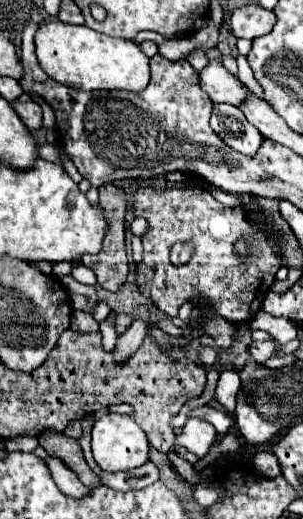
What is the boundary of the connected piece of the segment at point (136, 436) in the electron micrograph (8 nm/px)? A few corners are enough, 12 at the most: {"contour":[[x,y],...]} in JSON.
{"contour":[[108,413],[92,427],[100,469],[144,465],[150,441],[130,415]]}

